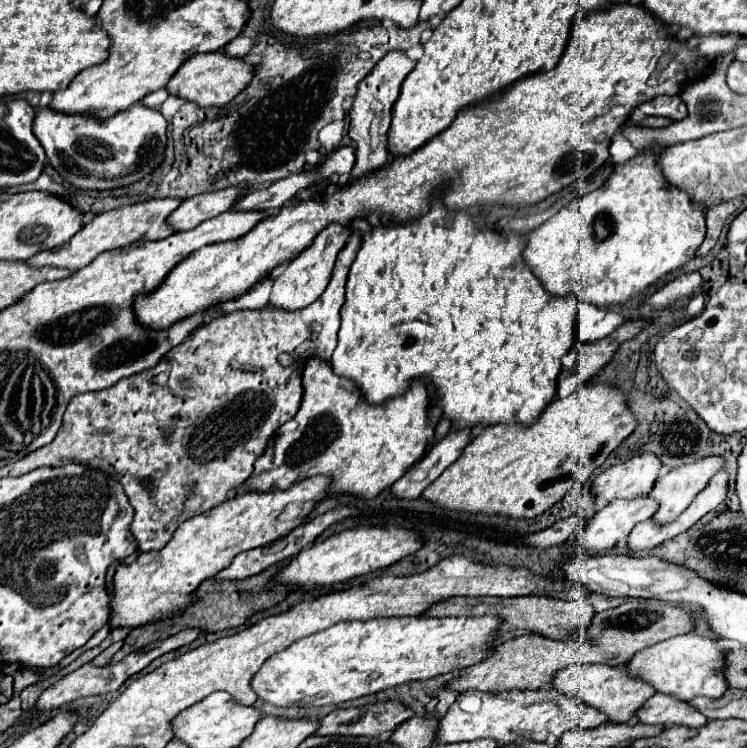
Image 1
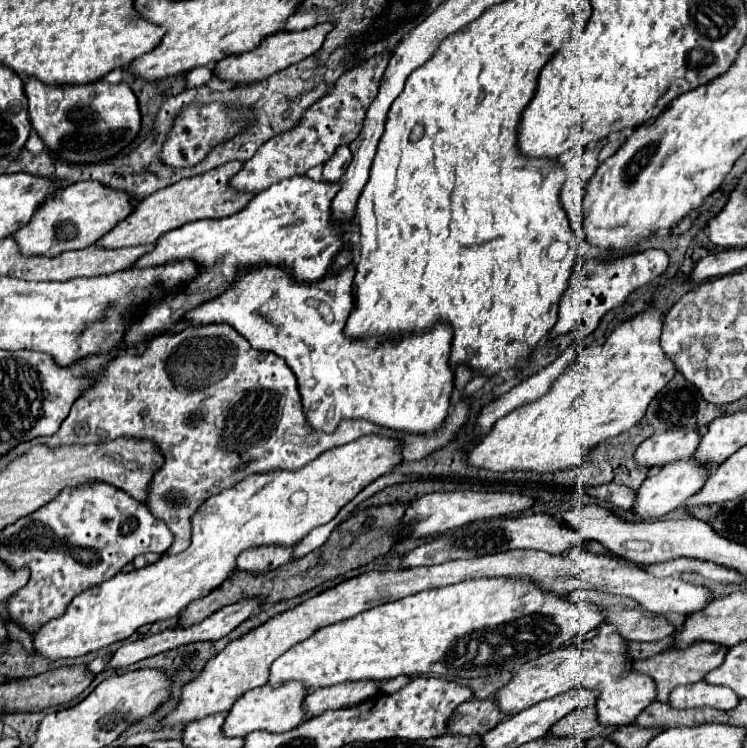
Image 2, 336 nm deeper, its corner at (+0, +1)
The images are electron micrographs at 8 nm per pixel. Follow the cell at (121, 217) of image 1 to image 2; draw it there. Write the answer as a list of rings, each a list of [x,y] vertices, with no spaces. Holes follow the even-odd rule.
[[[239,160],[227,162],[205,174],[197,174],[193,178],[185,178],[163,190],[157,190],[155,194],[141,200],[137,204],[135,212],[129,218],[125,218],[123,222],[119,222],[119,226],[115,230],[111,230],[107,236],[103,236],[97,244],[103,248],[153,244],[153,242],[157,242],[157,238],[161,238],[163,234],[167,234],[175,228],[181,228],[183,224],[189,224],[195,220],[205,220],[205,218],[225,218],[225,216],[237,214],[253,198],[251,192],[237,192],[229,186],[229,180],[241,170],[241,166],[243,166],[243,162],[239,162]]]

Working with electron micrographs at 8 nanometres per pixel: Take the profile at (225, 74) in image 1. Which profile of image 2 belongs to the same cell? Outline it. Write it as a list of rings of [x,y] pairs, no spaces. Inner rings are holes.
[[[325,22],[325,24],[317,24],[313,28],[307,28],[307,30],[301,30],[301,32],[277,32],[277,34],[271,34],[269,38],[265,38],[255,50],[251,52],[243,52],[243,54],[233,54],[233,56],[227,56],[223,58],[221,62],[217,62],[215,66],[215,76],[219,76],[221,80],[229,80],[229,82],[235,82],[235,84],[251,84],[251,82],[259,82],[291,64],[297,64],[305,58],[309,58],[311,54],[315,54],[327,34],[333,30],[335,26]]]

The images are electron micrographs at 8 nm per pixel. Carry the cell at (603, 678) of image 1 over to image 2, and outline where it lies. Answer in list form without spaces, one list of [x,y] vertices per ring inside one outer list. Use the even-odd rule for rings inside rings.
[[[699,640],[699,642],[693,642],[691,646],[687,648],[667,648],[651,658],[645,658],[645,660],[637,660],[633,662],[633,670],[639,670],[643,674],[651,674],[657,682],[657,690],[659,690],[659,700],[661,702],[667,702],[669,700],[669,694],[673,688],[681,686],[681,684],[693,684],[693,682],[699,682],[703,680],[711,670],[715,670],[717,666],[723,664],[725,656],[727,656],[727,646],[721,646],[721,644],[715,644],[715,642],[705,642],[705,640]]]

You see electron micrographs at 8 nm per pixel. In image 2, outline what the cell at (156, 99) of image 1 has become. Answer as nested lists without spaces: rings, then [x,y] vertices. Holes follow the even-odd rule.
[[[209,64],[209,66],[201,66],[201,68],[195,68],[189,74],[185,74],[187,88],[195,88],[195,86],[207,84],[213,78],[213,68],[215,68],[215,64]]]

